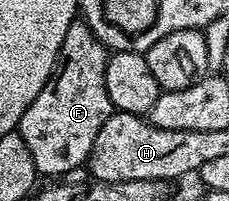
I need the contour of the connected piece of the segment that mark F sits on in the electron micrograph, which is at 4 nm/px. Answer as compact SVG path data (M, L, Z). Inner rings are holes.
M82 21L69 25L65 41L61 41L59 59L55 62L45 89L33 97L33 105L25 109L17 128L19 136L33 153L33 165L40 176L67 177L70 171L82 168L93 149L101 125L113 113L109 89L105 89L105 65L108 48L96 37L93 29Z

